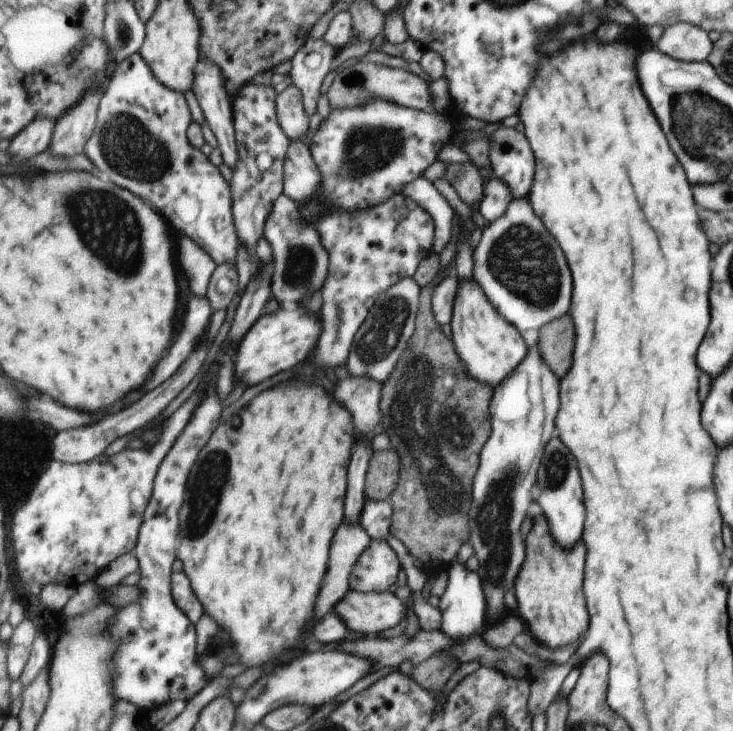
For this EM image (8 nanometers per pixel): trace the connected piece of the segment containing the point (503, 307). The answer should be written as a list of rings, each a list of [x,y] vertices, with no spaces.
[[[513,197],[503,214],[483,227],[480,239],[472,250],[472,278],[480,284],[498,313],[515,325],[519,332],[538,330],[569,310],[569,268],[563,262],[557,242],[543,228],[541,218],[525,197]]]

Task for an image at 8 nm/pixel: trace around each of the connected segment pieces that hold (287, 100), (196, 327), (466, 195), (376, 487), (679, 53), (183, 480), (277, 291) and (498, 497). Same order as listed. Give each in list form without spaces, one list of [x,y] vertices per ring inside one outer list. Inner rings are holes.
[[[289,84],[276,94],[274,105],[277,124],[290,141],[307,134],[309,118],[304,111],[301,93],[295,85]]]
[[[191,296],[187,301],[183,332],[179,334],[179,340],[175,340],[175,348],[171,348],[171,352],[167,352],[167,360],[163,360],[163,364],[159,364],[159,368],[155,368],[155,380],[151,380],[151,384],[147,384],[147,388],[143,388],[143,394],[151,392],[157,386],[161,386],[163,382],[167,382],[181,368],[181,364],[195,350],[197,342],[203,338],[209,322],[211,322],[213,308],[211,308],[211,302],[207,296]]]
[[[449,163],[443,177],[468,207],[478,206],[482,197],[482,178],[475,166],[471,163]]]
[[[393,448],[373,451],[364,480],[364,497],[369,501],[388,500],[397,482],[399,457]]]
[[[670,24],[655,42],[655,48],[667,56],[687,62],[701,62],[710,56],[711,42],[707,34],[691,24]]]
[[[217,384],[207,388],[209,394],[195,409],[195,416],[178,436],[169,454],[163,459],[163,468],[155,479],[155,496],[147,508],[143,522],[143,532],[139,534],[137,558],[141,562],[141,598],[120,608],[121,612],[111,620],[111,634],[122,643],[115,654],[114,676],[115,694],[118,700],[130,700],[144,714],[174,700],[191,700],[209,683],[206,670],[198,658],[198,630],[194,621],[175,602],[172,588],[173,564],[178,558],[177,548],[181,546],[179,536],[179,512],[185,504],[185,494],[189,484],[189,474],[209,438],[217,430],[225,402],[219,400]]]
[[[281,193],[273,200],[273,210],[269,212],[263,228],[263,236],[271,246],[273,268],[270,275],[270,294],[279,304],[293,306],[305,294],[317,290],[327,274],[327,254],[319,244],[319,238],[311,226],[299,220],[297,204]]]
[[[536,345],[530,346],[530,352],[516,365],[515,371],[507,375],[503,382],[495,386],[494,396],[490,402],[491,440],[483,448],[483,460],[478,460],[478,468],[471,487],[470,508],[470,543],[478,560],[476,572],[481,577],[482,588],[487,600],[489,620],[497,620],[503,610],[503,592],[513,586],[513,578],[519,572],[523,562],[523,540],[519,536],[519,524],[525,518],[527,506],[531,502],[529,488],[535,482],[535,472],[541,464],[543,448],[551,438],[551,430],[557,406],[559,404],[559,380],[542,359]]]

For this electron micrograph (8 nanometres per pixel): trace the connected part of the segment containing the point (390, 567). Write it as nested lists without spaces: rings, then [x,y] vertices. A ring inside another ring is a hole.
[[[370,539],[349,573],[350,590],[360,593],[388,590],[399,572],[395,553],[386,540]]]

